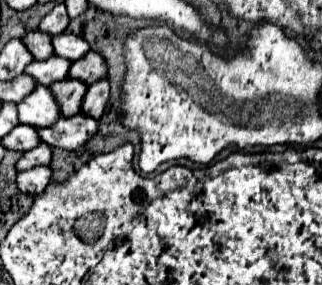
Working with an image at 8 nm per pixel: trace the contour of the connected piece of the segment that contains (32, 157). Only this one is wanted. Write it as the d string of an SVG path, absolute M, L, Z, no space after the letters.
M40 142L40 146L22 154L22 158L16 162L16 170L22 172L22 170L34 168L38 164L50 164L50 158L52 158L52 150L48 148L48 144Z

